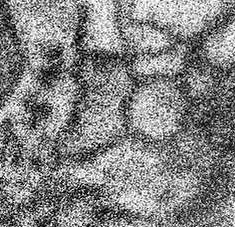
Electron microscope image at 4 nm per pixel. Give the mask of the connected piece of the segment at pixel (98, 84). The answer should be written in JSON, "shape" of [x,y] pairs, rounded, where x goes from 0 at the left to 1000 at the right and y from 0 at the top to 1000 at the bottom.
{"shape":[[[404,269],[391,295],[349,317],[345,419],[336,489],[319,502],[319,546],[285,581],[268,617],[260,683],[285,700],[345,709],[362,687],[417,665],[468,665],[494,630],[545,581],[540,454],[583,379],[583,348],[557,335],[557,313],[523,269]]]}

